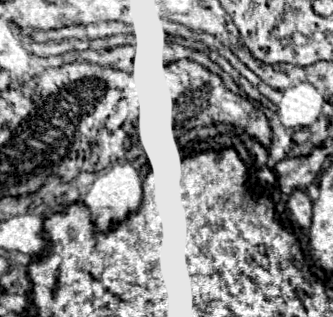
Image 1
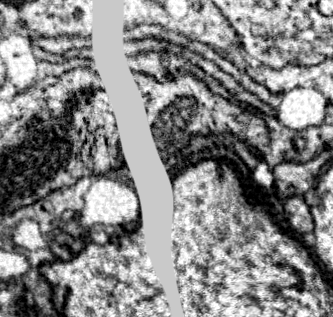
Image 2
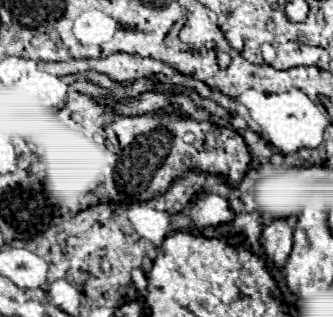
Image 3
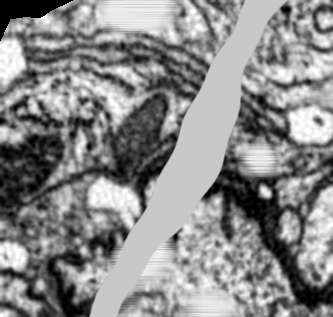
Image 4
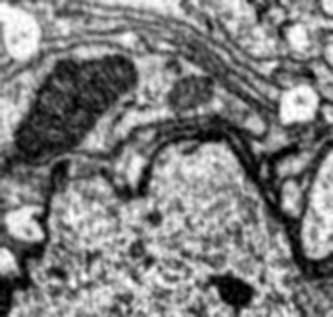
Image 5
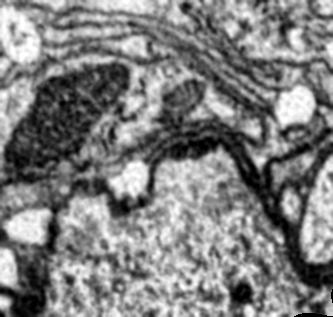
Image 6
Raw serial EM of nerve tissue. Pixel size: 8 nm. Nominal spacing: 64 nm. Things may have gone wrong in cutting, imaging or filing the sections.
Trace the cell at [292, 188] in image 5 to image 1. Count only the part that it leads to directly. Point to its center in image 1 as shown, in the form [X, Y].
[300, 205]

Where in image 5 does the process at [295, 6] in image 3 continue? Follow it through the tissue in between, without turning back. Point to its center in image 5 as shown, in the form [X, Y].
[330, 5]

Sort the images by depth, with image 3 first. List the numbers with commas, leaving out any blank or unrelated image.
3, 4, 2, 1, 6, 5

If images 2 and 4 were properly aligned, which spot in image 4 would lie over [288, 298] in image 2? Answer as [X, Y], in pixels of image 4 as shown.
[266, 307]

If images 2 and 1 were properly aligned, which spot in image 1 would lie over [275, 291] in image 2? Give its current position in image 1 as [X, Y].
[264, 293]

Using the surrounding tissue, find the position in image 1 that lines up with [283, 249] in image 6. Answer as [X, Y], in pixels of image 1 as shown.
[297, 246]

